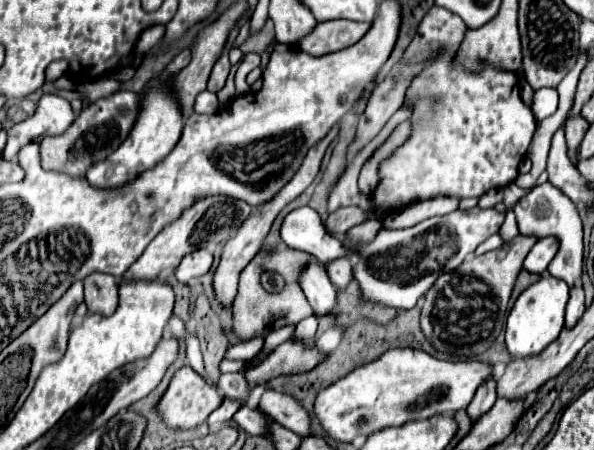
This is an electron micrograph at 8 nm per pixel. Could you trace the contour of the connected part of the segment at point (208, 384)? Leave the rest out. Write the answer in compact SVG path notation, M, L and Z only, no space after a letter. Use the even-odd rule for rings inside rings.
M184 365L174 373L168 389L156 403L156 413L160 413L162 423L168 425L170 429L192 429L192 427L202 425L206 421L208 413L218 409L222 405L222 401L224 401L224 397L218 393L216 383L200 377L190 365Z

